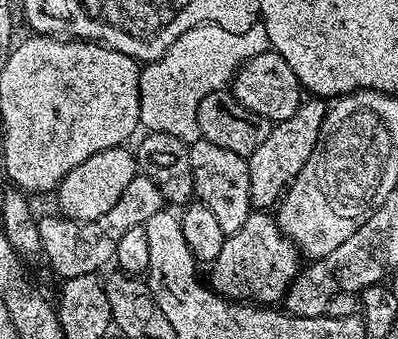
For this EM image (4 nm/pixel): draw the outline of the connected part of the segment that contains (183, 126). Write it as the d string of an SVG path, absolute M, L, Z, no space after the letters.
M261 21L254 23L244 34L230 33L224 28L218 28L217 25L187 30L170 46L166 54L163 54L152 63L147 63L140 71L139 116L141 125L147 131L166 133L187 144L199 141L201 137L197 112L202 100L210 92L225 89L245 62L269 49L271 49L269 37Z

